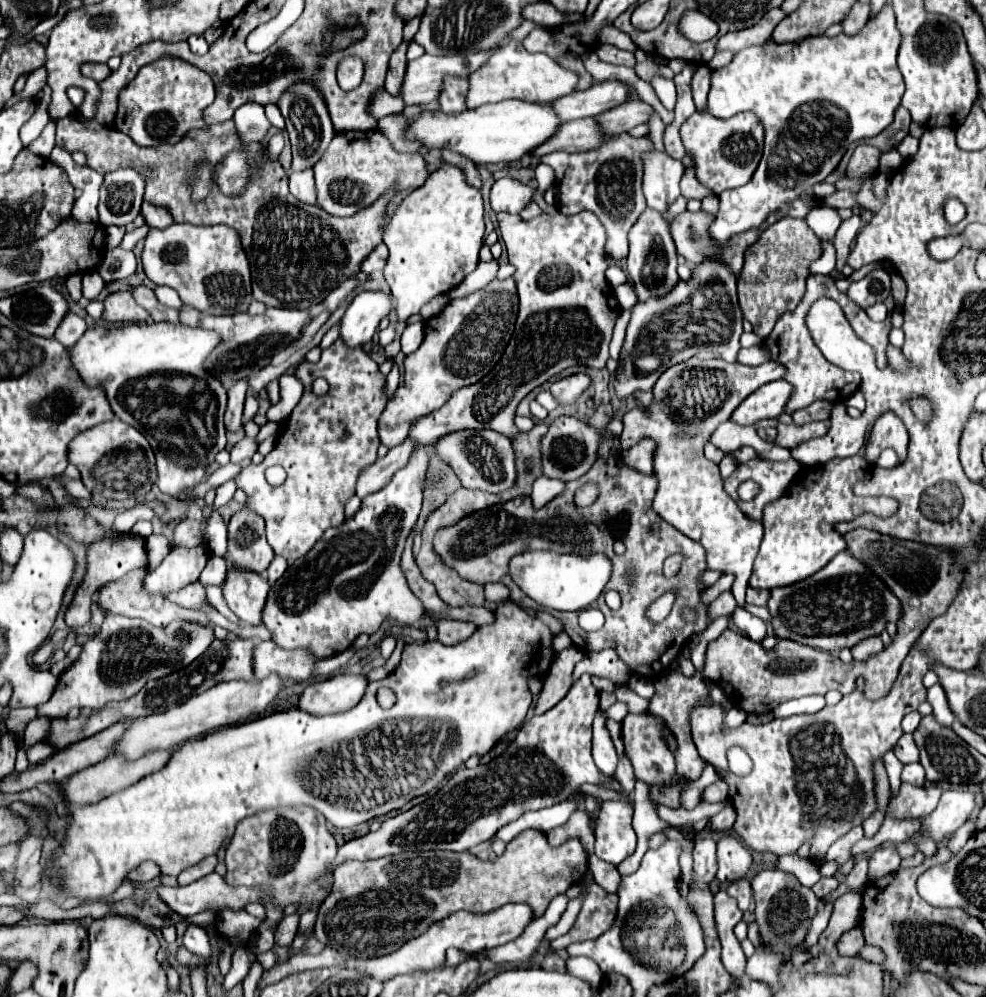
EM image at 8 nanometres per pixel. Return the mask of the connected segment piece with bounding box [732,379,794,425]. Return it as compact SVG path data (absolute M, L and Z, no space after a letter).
M784 379L762 385L732 413L732 421L738 425L754 425L760 419L778 417L786 411L786 403L790 401L792 391L794 389Z

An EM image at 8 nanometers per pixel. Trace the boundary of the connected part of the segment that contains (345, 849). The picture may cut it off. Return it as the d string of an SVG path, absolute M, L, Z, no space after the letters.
M582 675L558 705L544 715L534 715L522 725L516 739L502 751L502 755L480 767L482 775L474 775L474 769L460 769L434 797L428 797L406 813L384 819L378 831L366 833L364 837L346 841L338 847L338 855L330 869L334 871L348 859L366 861L402 851L470 851L478 843L490 841L500 827L518 819L526 811L538 811L568 801L580 793L580 787L586 783L600 785L606 777L598 771L590 755L592 721L596 711L598 693L590 683L590 675Z

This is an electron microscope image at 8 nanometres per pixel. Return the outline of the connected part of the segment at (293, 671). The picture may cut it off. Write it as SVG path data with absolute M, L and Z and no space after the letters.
M262 641L254 651L254 677L264 679L270 673L290 675L294 679L310 681L314 679L316 657L306 649L282 649L274 641Z

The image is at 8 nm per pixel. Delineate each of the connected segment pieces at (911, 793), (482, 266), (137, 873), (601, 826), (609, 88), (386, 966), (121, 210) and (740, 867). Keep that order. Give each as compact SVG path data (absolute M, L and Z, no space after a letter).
M902 783L900 795L890 799L886 815L898 817L898 819L912 819L912 817L930 815L930 811L934 811L934 807L938 805L940 795L942 795L942 789L936 785L914 787L914 785Z
M492 261L492 263L478 263L478 267L474 269L474 273L470 273L458 287L450 289L444 297L458 299L458 297L464 297L468 293L478 291L478 289L486 287L496 277L496 271L498 271L498 263L496 261Z
M144 861L144 863L140 863L136 869L132 869L132 871L128 873L128 879L130 879L132 883L146 883L146 881L158 877L158 873L160 873L160 869L158 869L156 863Z
M604 801L596 817L596 855L602 861L620 865L636 849L636 833L632 829L632 805Z
M622 81L594 83L586 91L574 91L552 105L562 121L574 121L584 117L596 117L612 107L618 107L630 99L630 87Z
M510 903L510 905L504 905L496 911L490 911L490 913L470 913L470 911L458 911L438 923L434 923L434 927L430 927L424 935L404 943L398 951L390 953L390 955L384 955L384 957L374 957L374 959L366 959L366 961L356 961L354 967L358 971L366 971L368 975L380 979L380 981L386 981L390 977L396 977L400 973L410 973L410 971L418 971L418 969L440 969L444 965L444 959L446 959L446 951L450 947L456 947L456 949L462 949L466 953L478 953L478 951L484 951L484 949L492 949L492 947L498 947L498 945L504 945L504 943L510 943L514 941L516 937L522 935L522 931L532 923L534 915L532 915L532 909L524 903Z
M118 169L104 177L100 189L98 221L106 227L132 223L142 205L144 179L134 169Z
M724 835L718 839L718 875L716 879L724 885L734 879L742 879L752 865L750 849L738 841L734 835Z

